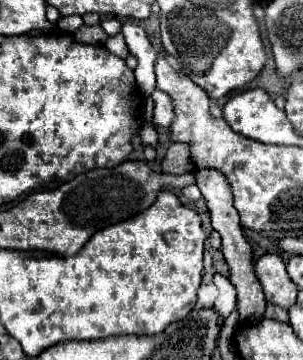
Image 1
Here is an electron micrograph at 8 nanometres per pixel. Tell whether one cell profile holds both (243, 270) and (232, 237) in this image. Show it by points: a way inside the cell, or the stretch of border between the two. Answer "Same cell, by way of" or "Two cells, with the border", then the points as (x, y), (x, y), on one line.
Same cell, by way of (241, 249)

